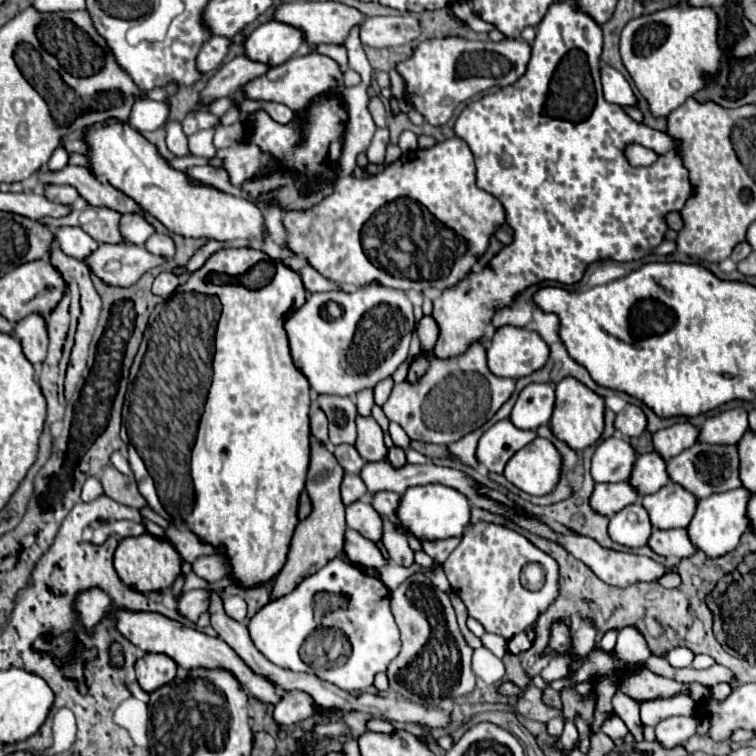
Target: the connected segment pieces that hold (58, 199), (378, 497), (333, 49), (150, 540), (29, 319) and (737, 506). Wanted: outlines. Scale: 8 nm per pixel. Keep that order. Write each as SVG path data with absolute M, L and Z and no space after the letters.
M46 186L44 188L44 196L56 204L64 204L64 206L74 206L74 202L80 198L78 190L74 190L72 186Z
M378 492L372 496L372 506L382 514L382 518L390 518L392 522L398 520L398 502L400 494L394 492Z
M319 44L317 45L315 52L326 54L326 56L330 56L330 58L334 58L336 62L340 62L340 68L346 70L344 62L348 62L348 58L346 58L346 50L344 50L344 46L336 46L336 44L322 46L322 44Z
M142 534L134 538L122 538L116 552L114 552L114 568L120 576L120 580L142 594L164 590L172 586L176 576L180 574L180 554L174 550L174 546L162 538L156 538L152 534Z
M28 314L24 320L18 322L14 328L14 334L22 342L22 352L24 356L34 364L42 364L46 358L46 348L48 348L48 330L46 330L46 320L42 314Z
M740 486L736 490L728 490L726 494L712 494L710 498L700 500L696 514L688 526L688 534L690 534L690 540L694 542L694 546L704 550L710 558L716 558L716 556L722 556L722 554L734 550L740 542L740 536L750 526L748 508L746 508L750 498L752 498L750 490Z

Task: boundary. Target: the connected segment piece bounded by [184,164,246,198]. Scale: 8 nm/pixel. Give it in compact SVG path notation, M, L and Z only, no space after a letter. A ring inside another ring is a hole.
M192 166L192 168L186 168L184 170L188 174L188 180L192 184L200 184L200 186L212 186L212 188L218 188L220 192L226 192L226 194L234 194L238 198L244 198L246 194L240 190L240 188L234 188L230 186L228 182L228 174L224 168L216 168L216 166Z

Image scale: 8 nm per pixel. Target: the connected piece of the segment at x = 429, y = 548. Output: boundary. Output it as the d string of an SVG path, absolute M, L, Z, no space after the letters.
M446 538L446 540L422 540L422 550L432 558L432 560L438 560L438 562L444 562L450 552L458 546L460 538Z

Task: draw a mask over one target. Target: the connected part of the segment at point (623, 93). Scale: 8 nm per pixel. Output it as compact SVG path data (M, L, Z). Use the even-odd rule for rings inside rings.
M602 64L602 86L604 86L606 102L618 104L618 106L638 108L638 100L632 92L628 80L608 64Z

